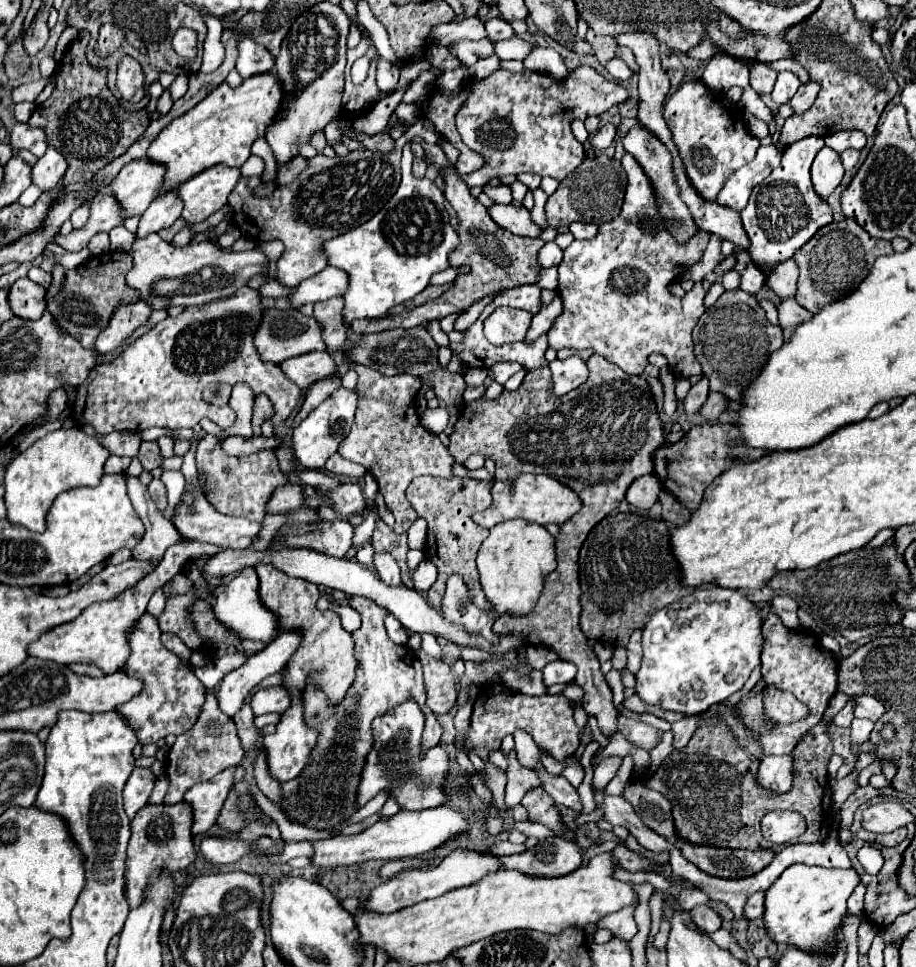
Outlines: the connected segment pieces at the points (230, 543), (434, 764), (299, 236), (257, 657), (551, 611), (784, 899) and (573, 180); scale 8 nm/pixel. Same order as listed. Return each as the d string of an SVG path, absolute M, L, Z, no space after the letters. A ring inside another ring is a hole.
M200 493L196 495L194 513L190 515L188 509L180 505L180 513L172 519L172 523L184 539L200 539L230 549L246 549L262 527L260 523L214 511L214 507L210 507L210 503Z
M406 701L400 707L388 711L386 715L374 719L374 747L366 759L362 781L358 787L358 803L364 805L380 789L390 787L392 795L398 799L400 807L408 811L432 809L444 803L442 783L448 773L448 755L440 745L432 747L424 759L420 759L420 735L424 729L424 713L414 701Z
M423 118L406 130L396 141L396 149L388 155L372 153L368 149L356 149L346 157L334 159L316 155L308 161L308 167L298 175L296 181L278 187L274 195L266 199L254 197L246 187L246 179L242 177L228 197L228 203L234 211L234 223L240 227L240 231L248 233L256 241L280 239L284 243L286 249L276 263L278 281L294 287L326 267L326 255L322 255L326 241L366 223L384 207L384 203L388 203L400 185L400 151L404 141L412 141L416 136L431 144L439 139L432 124Z
M282 631L282 633L280 633L272 643L268 643L262 651L258 651L258 653L254 653L254 655L248 655L248 659L246 659L246 663L244 663L242 667L234 669L232 673L228 673L228 675L222 679L220 689L218 689L218 693L216 693L220 709L222 709L228 717L234 717L236 711L240 711L240 707L242 707L242 703L244 703L244 697L246 697L260 681L264 681L268 675L278 673L280 669L286 667L288 659L290 659L290 657L294 655L294 651L298 649L300 639L302 639L302 633L300 633L300 631L298 631L298 633L296 633L296 631Z
M592 355L588 361L588 381L582 383L582 387L576 387L568 395L556 397L552 393L552 381L550 381L550 369L536 369L526 373L522 387L518 391L504 391L498 399L478 399L468 403L462 411L458 421L454 423L454 429L450 433L450 445L448 451L450 455L458 461L464 463L472 454L480 454L486 458L494 459L496 465L506 465L506 483L518 473L546 473L548 477L558 479L560 483L568 485L574 489L580 499L584 501L582 511L578 511L566 525L560 527L560 535L556 537L556 557L558 557L558 567L546 575L544 579L544 589L540 593L540 599L530 611L530 615L502 615L494 623L496 633L510 633L510 635L526 635L526 641L530 645L544 645L554 649L564 661L570 661L578 667L576 673L576 683L586 691L584 695L584 711L588 715L594 715L598 719L598 725L604 735L610 735L616 731L616 707L612 703L612 689L604 681L604 675L600 673L600 661L590 649L586 635L580 629L580 579L578 579L578 553L582 543L586 541L590 529L602 521L606 515L618 509L620 501L624 499L624 493L628 485L646 473L652 473L652 451L658 449L664 443L662 435L662 423L656 413L654 397L650 393L650 387L642 375L628 375L624 373L618 365L608 363L606 359Z
M790 865L778 881L766 891L764 923L768 937L778 943L790 943L806 951L832 949L834 931L846 915L846 901L860 883L856 869Z
M596 157L596 159L584 159L584 163L570 173L558 189L548 197L546 201L546 221L550 227L562 227L570 225L572 221L584 221L584 223L604 223L618 215L624 199L626 189L626 173L620 165L620 161L608 159L608 157Z

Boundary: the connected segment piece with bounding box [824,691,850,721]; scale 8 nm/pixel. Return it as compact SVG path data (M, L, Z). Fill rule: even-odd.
M838 691L838 693L830 699L830 705L828 705L826 713L824 713L824 719L830 721L830 719L832 719L832 717L834 717L834 715L848 703L848 699L850 699L850 697L848 697L846 693L840 693L840 691Z

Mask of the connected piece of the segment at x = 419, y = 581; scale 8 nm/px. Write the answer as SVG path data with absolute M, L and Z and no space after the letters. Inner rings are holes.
M424 556L413 575L414 589L418 592L428 592L438 576L437 568Z

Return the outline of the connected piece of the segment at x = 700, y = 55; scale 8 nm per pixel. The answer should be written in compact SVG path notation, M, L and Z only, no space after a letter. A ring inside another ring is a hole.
M704 39L704 41L702 41L696 49L692 49L688 55L690 55L690 57L696 57L696 59L704 59L704 61L708 61L710 57L714 57L714 49L712 49L710 41Z

